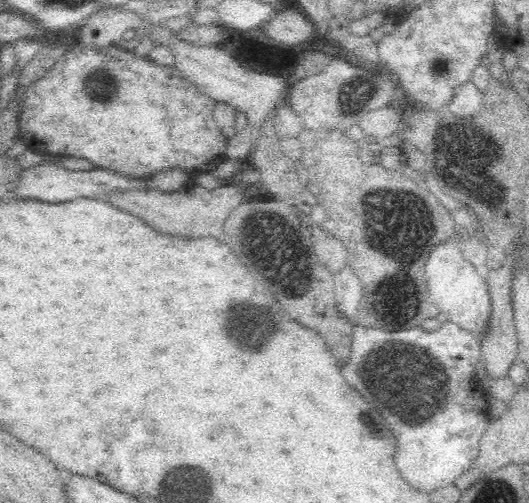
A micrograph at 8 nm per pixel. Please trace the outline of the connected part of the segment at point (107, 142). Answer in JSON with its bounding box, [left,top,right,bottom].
[20,42,226,178]

